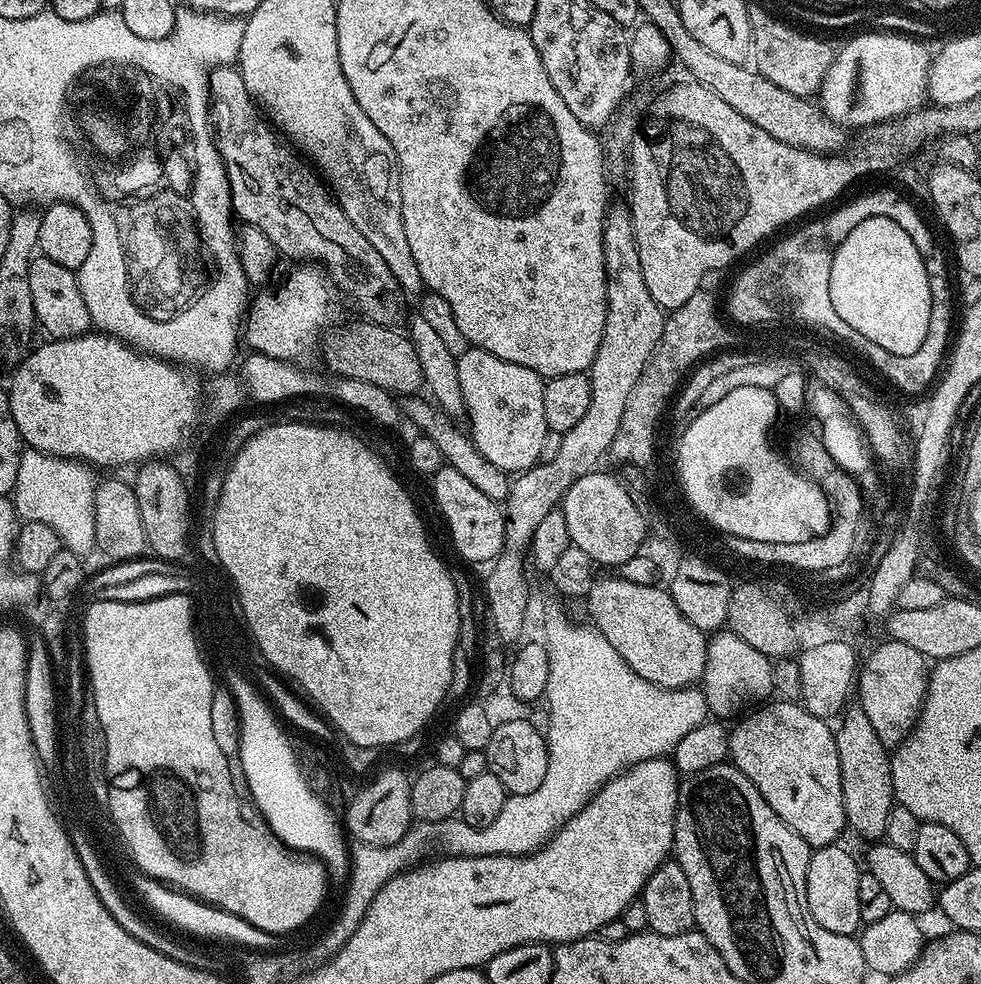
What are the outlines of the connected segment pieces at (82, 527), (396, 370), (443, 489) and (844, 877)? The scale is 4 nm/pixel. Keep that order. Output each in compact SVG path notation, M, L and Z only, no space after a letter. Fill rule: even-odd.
M24 450L18 462L18 478L10 493L21 521L43 522L58 534L61 545L81 558L96 548L94 494L98 476L83 460L67 460L45 452Z
M360 322L357 328L340 328L330 336L323 337L325 362L339 377L354 378L362 382L374 382L400 398L408 398L419 393L424 385L422 362L414 354L414 346L407 335L399 332L399 327L386 324Z
M445 466L439 468L430 478L432 496L444 515L444 524L448 527L448 536L456 547L456 552L464 560L472 564L487 565L496 559L504 549L505 513L501 505L482 494L481 490L473 485L458 470Z
M839 843L827 844L813 851L806 870L806 902L810 914L814 914L814 922L818 922L822 930L855 937L862 928L858 906L858 882L862 868L856 865L855 858L846 849L840 847Z

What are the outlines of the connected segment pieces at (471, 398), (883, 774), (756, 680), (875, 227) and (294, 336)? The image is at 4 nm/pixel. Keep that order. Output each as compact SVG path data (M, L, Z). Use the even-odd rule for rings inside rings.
M471 346L465 347L465 352L462 351L457 355L456 365L458 366L458 383L462 385L462 398L464 399L464 411L466 413L466 421L472 427L470 429L470 437L472 444L479 450L487 462L492 462L500 471L507 474L519 474L527 471L541 463L544 456L544 447L546 446L546 438L550 434L548 423L546 422L546 406L544 405L544 385L545 381L534 370L530 370L526 366L518 366L514 362L506 362L506 358L498 358L494 354L490 354L481 348Z
M852 707L843 713L840 729L837 727L834 732L842 770L844 818L849 829L865 836L868 842L876 842L884 835L886 818L890 816L896 794L892 785L892 757L874 726L870 726L870 718L866 718L863 709Z
M730 630L715 633L708 640L707 666L704 668L702 691L707 700L709 713L720 720L744 711L767 701L773 693L773 663L771 659L743 642Z
M885 216L866 218L862 222L858 222L858 226L854 226L854 230L850 230L850 234L846 234L845 240L836 247L833 254L833 301L841 308L845 318L849 322L854 322L854 326L862 329L866 336L871 336L871 341L882 346L882 350L888 350L890 353L898 355L914 354L922 346L924 332L929 329L930 325L931 292L925 261L910 240L910 234L906 234L906 230L902 230L902 226L898 226L898 222L890 222L890 218Z
M300 262L288 272L288 277L277 286L273 292L260 290L251 297L246 319L242 325L242 340L249 344L253 353L289 362L304 362L308 355L317 348L322 340L324 327L332 320L332 299L335 298L337 289L323 267L312 262Z

